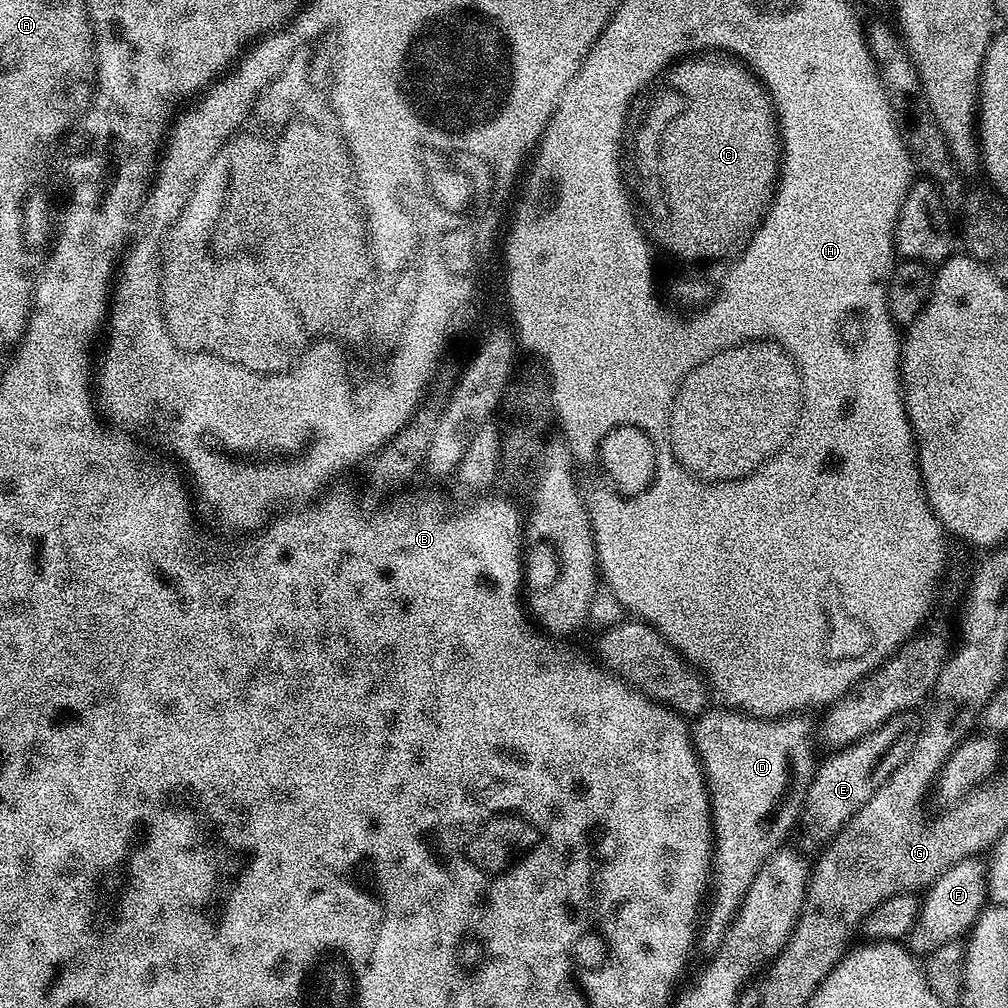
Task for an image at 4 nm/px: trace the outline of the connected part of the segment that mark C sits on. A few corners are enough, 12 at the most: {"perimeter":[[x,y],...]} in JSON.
{"perimeter":[[727,54],[671,65],[664,244],[731,262],[780,179],[780,122]]}

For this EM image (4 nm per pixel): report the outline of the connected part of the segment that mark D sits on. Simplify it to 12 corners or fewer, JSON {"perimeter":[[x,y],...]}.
{"perimeter":[[709,707],[691,725],[712,809],[720,947],[797,827],[818,760],[808,714]]}

